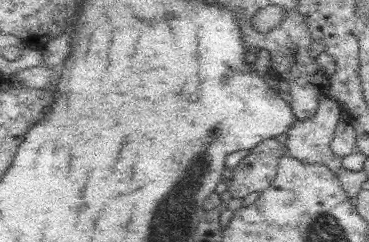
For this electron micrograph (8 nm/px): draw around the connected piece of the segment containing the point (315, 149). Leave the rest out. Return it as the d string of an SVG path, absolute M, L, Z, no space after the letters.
M326 93L318 115L300 120L290 130L287 146L289 153L305 162L324 162L337 174L343 168L343 157L333 150L333 141L339 123L346 117L343 104Z

